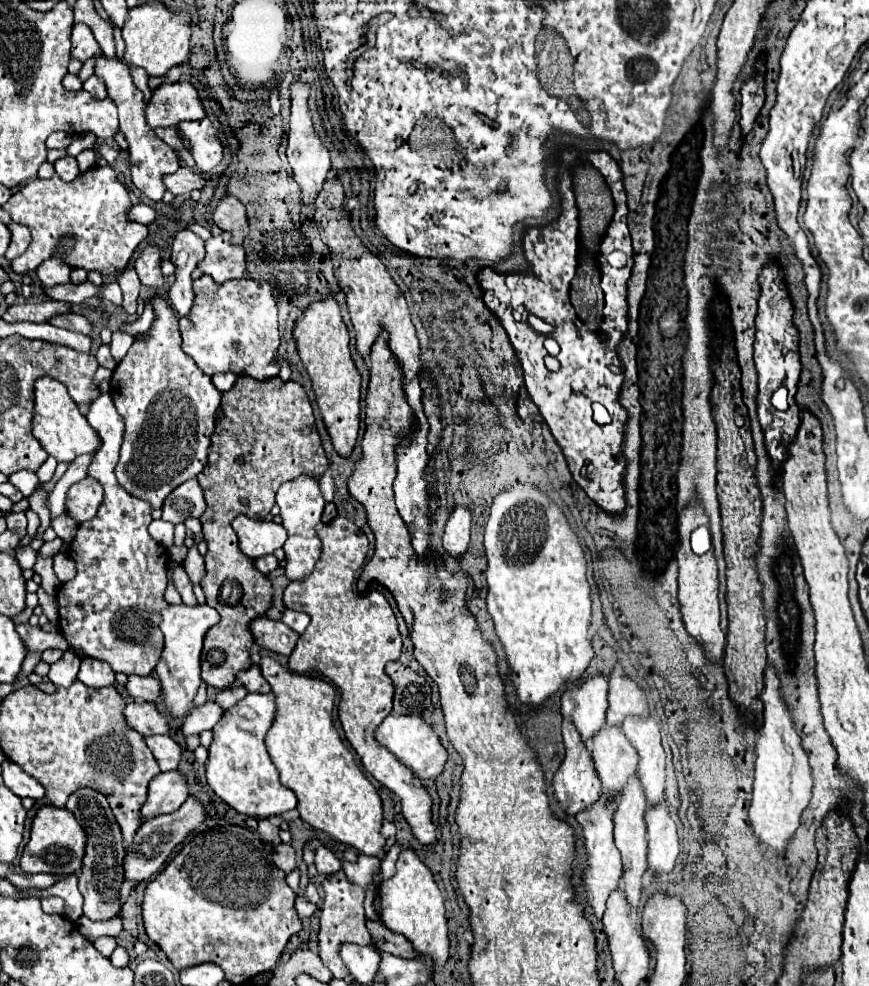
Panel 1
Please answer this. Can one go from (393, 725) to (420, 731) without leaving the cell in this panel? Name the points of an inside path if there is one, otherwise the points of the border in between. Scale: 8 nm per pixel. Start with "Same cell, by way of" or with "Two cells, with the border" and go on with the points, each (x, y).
Same cell, by way of (406, 736)

